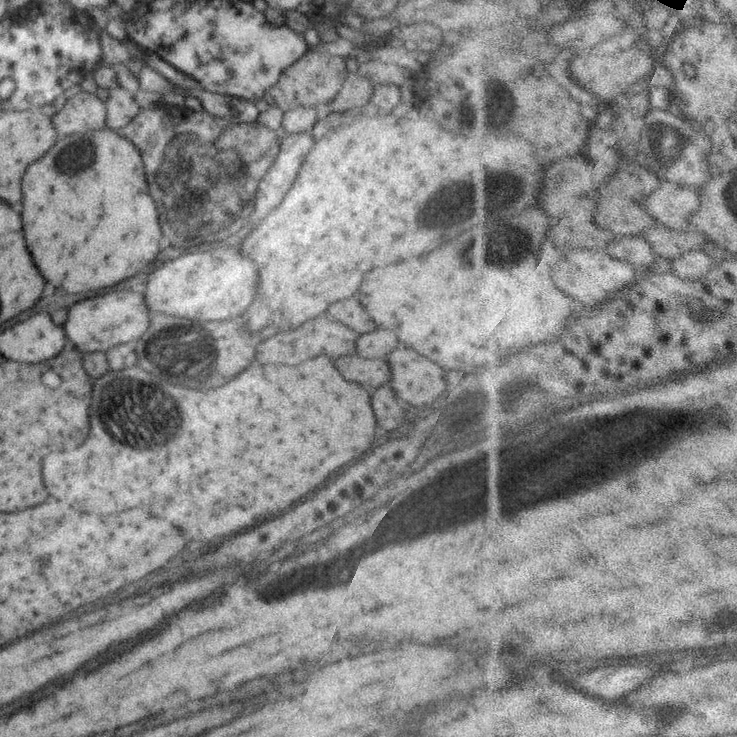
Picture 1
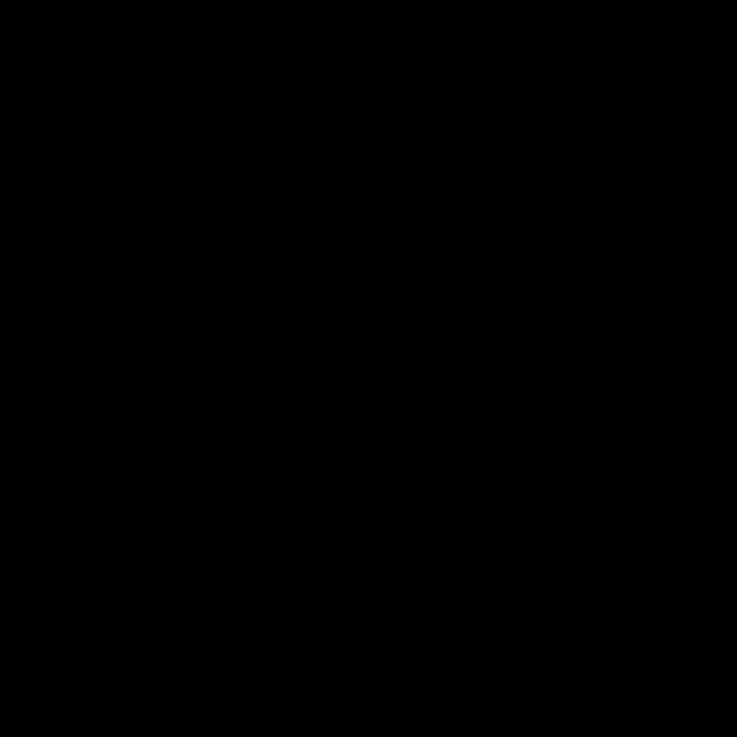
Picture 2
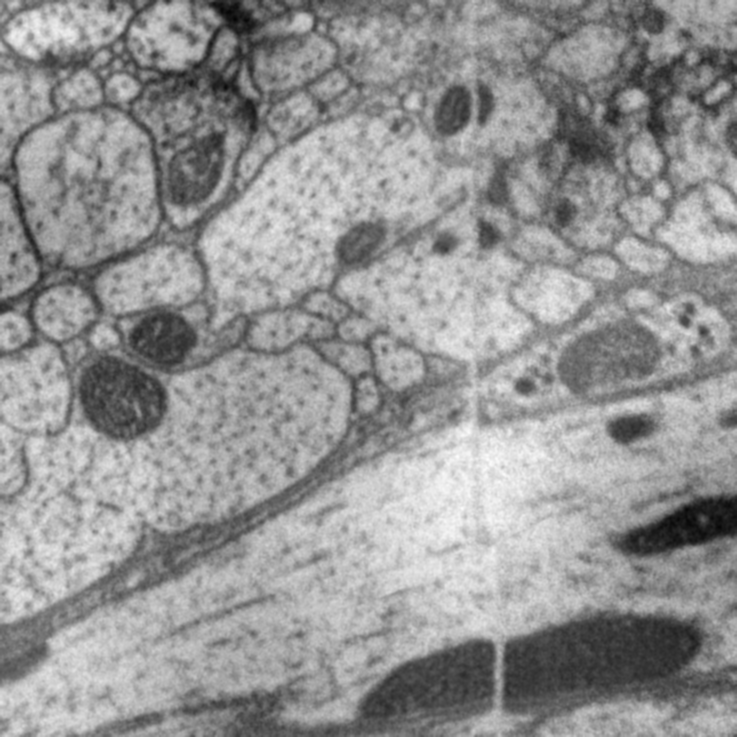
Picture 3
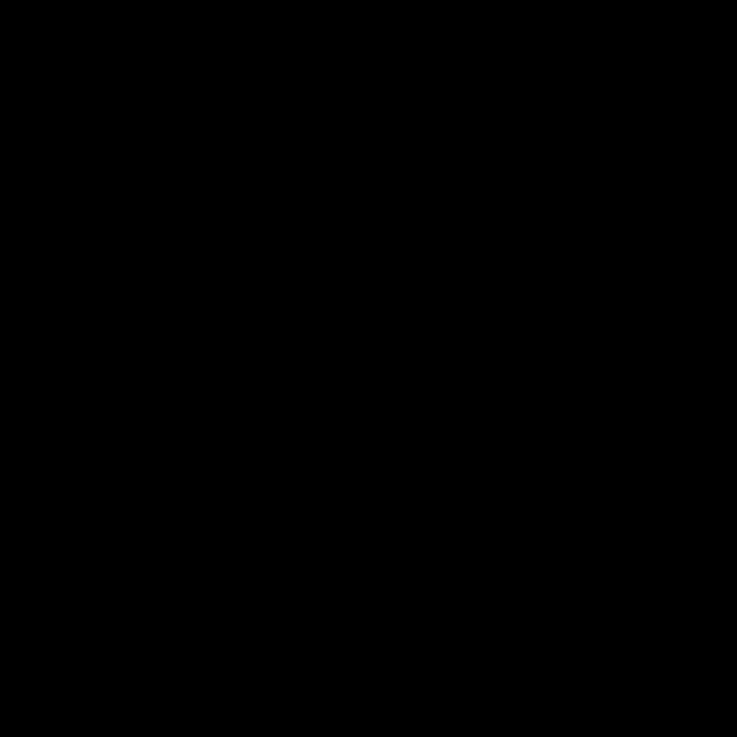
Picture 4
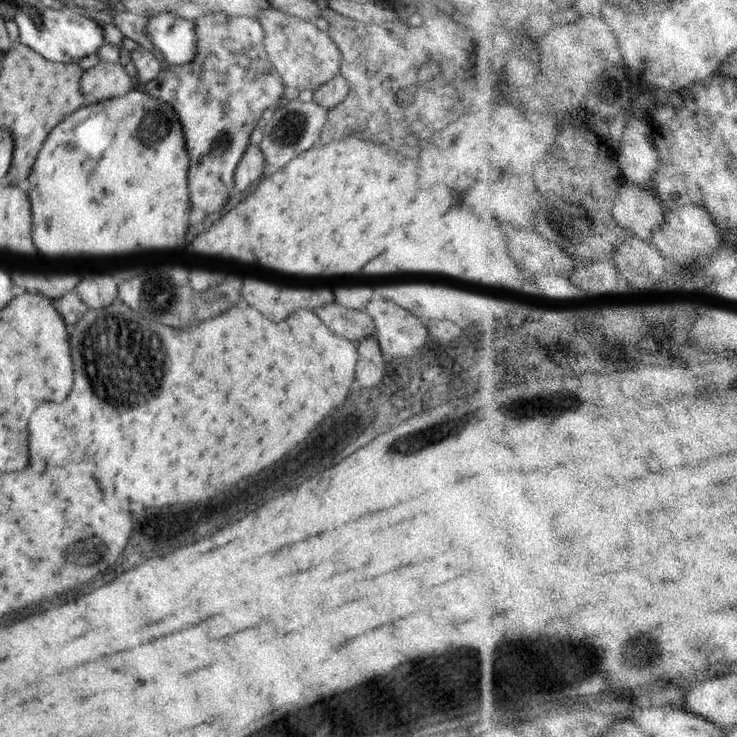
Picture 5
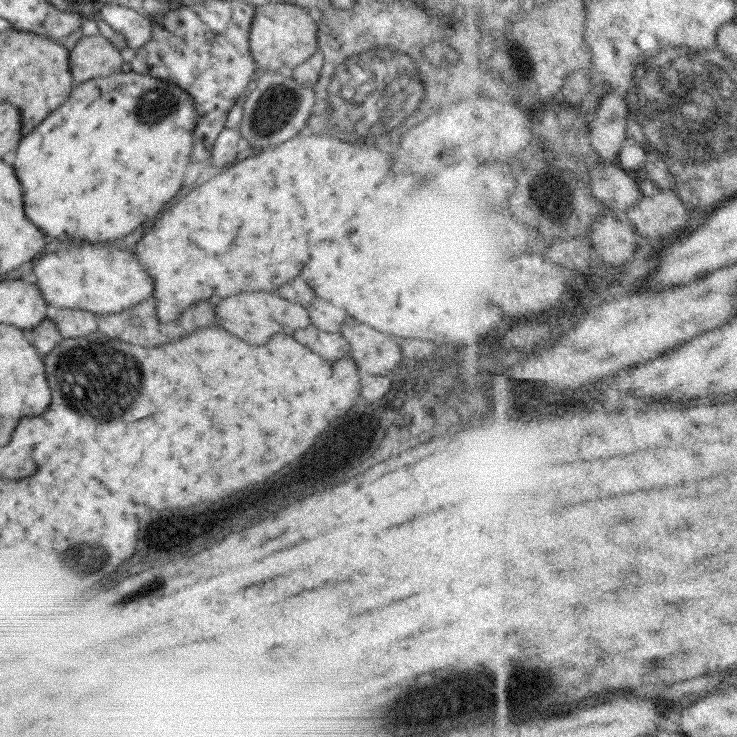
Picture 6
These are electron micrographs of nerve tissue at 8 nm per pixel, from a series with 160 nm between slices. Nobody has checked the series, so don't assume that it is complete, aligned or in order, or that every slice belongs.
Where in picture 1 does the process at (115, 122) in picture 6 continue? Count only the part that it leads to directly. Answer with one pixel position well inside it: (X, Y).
(88, 218)

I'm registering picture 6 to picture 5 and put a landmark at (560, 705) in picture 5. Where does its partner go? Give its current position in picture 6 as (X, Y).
(575, 713)

